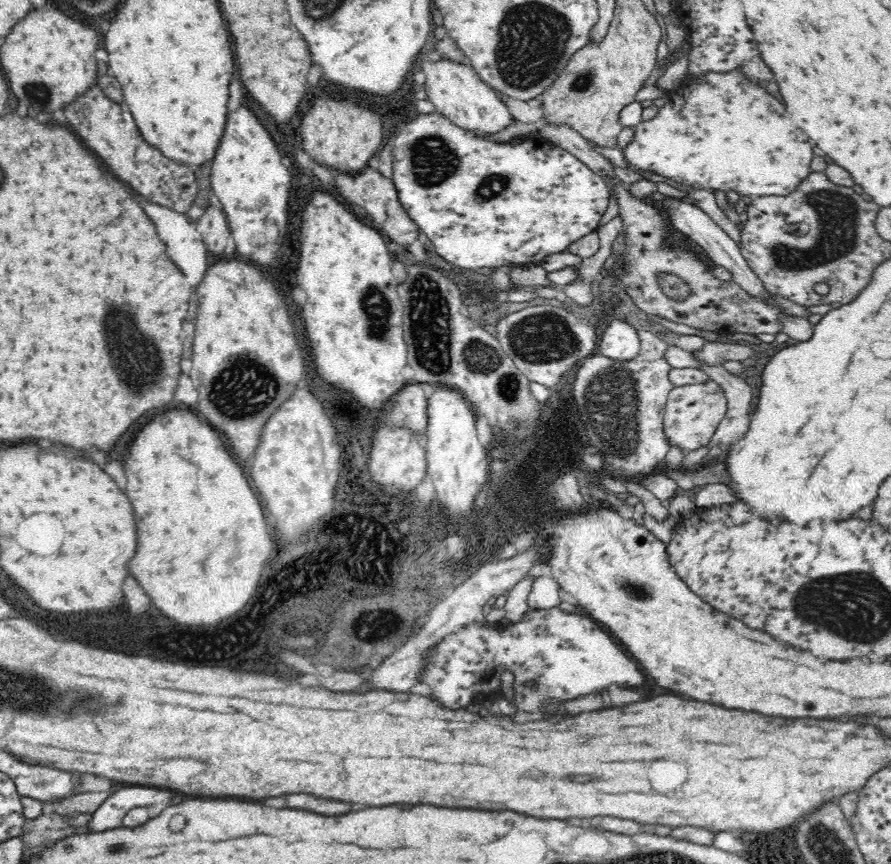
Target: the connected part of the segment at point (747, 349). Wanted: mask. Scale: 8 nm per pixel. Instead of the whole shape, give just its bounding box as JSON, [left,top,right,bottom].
[692,341,753,365]

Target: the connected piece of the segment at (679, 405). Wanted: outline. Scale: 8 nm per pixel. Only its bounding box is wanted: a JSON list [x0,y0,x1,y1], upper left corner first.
[663,379,727,454]

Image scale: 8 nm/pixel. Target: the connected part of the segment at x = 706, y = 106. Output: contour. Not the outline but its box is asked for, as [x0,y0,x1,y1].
[623,70,814,196]

